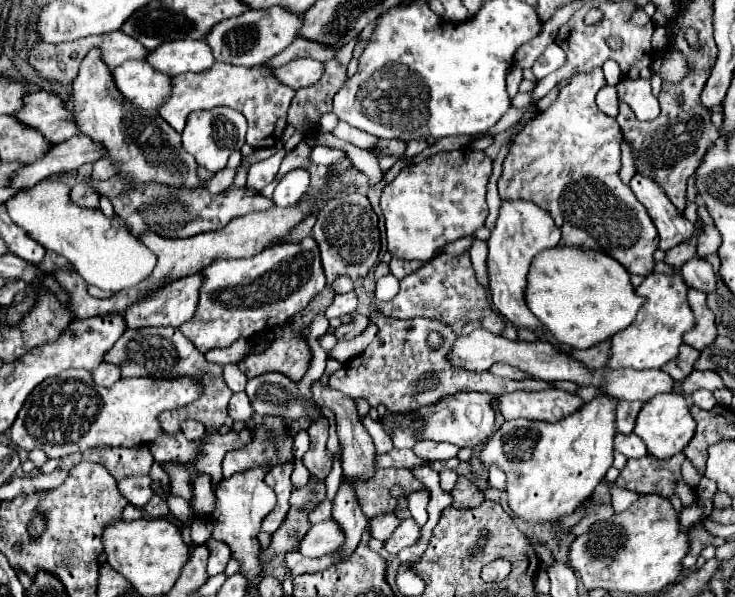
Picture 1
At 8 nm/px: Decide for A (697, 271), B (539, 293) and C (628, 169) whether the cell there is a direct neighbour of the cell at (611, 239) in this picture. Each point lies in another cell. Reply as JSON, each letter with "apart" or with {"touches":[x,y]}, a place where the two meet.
{"A":"apart","B":{"touches":[598,251]},"C":{"touches":[621,166]}}

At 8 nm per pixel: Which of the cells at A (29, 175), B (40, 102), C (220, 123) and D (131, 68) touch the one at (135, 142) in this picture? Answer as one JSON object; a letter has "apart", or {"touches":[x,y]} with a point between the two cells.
{"A":{"touches":[95,141]},"B":{"touches":[75,121]},"C":{"touches":[187,151]},"D":{"touches":[126,97]}}

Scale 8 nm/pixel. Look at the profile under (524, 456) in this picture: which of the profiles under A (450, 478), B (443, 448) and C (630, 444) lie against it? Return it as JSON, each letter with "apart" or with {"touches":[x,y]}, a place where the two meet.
{"A":"apart","B":"apart","C":{"touches":[613,441]}}

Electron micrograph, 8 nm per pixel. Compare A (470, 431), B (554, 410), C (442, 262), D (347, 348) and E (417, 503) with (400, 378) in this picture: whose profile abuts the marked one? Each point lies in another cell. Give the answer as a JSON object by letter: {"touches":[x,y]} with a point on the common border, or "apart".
{"A":{"touches":[452,395]},"B":{"touches":[525,390]},"C":{"touches":[421,316]},"D":{"touches":[368,344]},"E":"apart"}

